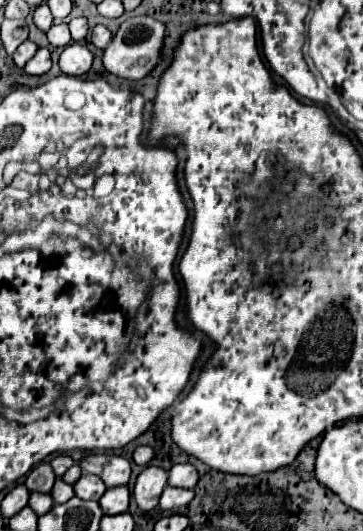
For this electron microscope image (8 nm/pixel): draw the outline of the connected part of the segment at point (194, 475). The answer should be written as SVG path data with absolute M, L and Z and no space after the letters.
M176 464L170 470L168 484L178 488L194 488L198 482L198 470L192 464Z

